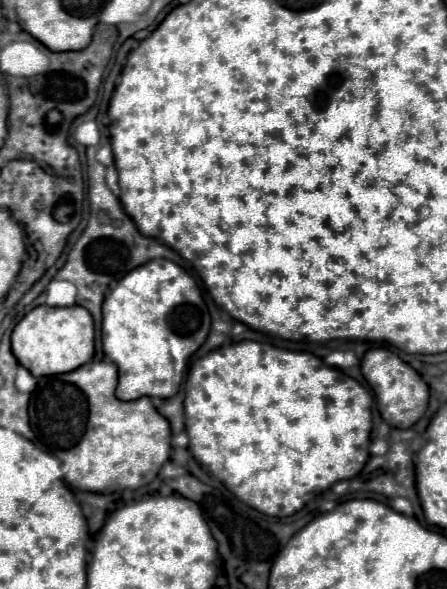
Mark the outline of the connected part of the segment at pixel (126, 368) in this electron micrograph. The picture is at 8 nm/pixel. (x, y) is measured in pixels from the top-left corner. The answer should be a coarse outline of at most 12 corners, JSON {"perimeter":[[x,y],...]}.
{"perimeter":[[168,259],[118,281],[102,313],[116,397],[176,395],[210,331]]}

